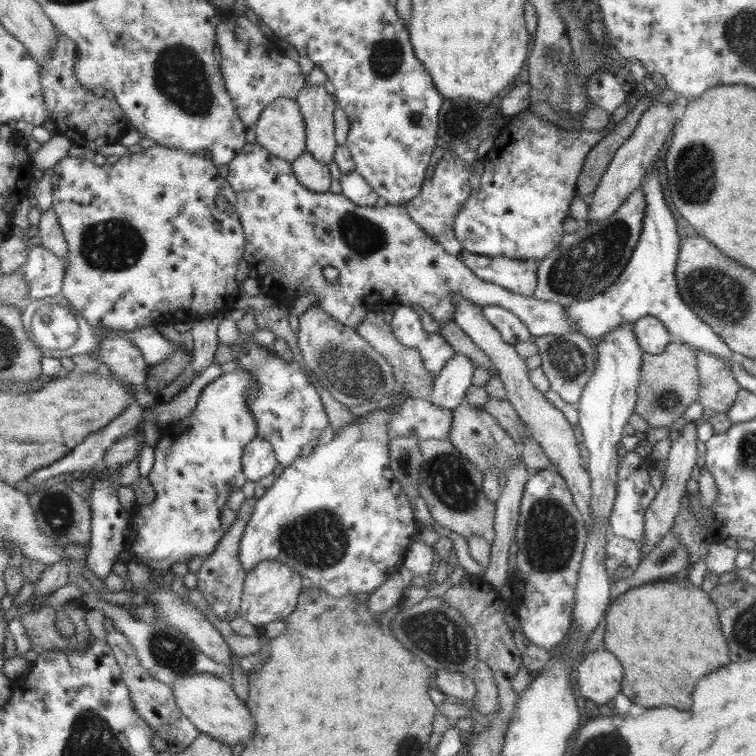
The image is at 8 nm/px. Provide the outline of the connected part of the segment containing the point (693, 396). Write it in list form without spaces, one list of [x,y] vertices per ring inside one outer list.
[[[670,342],[660,354],[642,353],[641,375],[634,412],[651,428],[669,427],[699,397],[699,372],[696,356],[686,343]]]

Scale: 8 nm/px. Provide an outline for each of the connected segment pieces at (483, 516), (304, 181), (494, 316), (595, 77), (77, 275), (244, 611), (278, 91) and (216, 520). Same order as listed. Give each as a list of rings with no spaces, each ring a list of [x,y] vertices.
[[[448,439],[420,440],[419,449],[423,451],[419,496],[428,505],[434,521],[441,527],[459,534],[466,541],[472,536],[480,536],[488,544],[492,544],[496,538],[496,504],[484,494],[481,470],[478,470]]]
[[[305,150],[291,164],[298,183],[304,186],[304,188],[317,193],[330,191],[332,178],[328,166],[315,160],[308,151]]]
[[[500,306],[481,308],[484,317],[501,334],[502,340],[515,345],[530,339],[530,331],[516,315]]]
[[[599,70],[592,74],[586,85],[586,93],[592,99],[592,103],[606,112],[614,112],[622,104],[627,104],[627,93],[622,84],[616,81],[612,74]]]
[[[168,145],[137,147],[130,154],[119,156],[119,159],[116,164],[105,163],[103,166],[97,166],[88,156],[68,154],[49,171],[53,194],[51,209],[57,214],[68,249],[61,292],[71,303],[73,311],[84,317],[94,328],[99,325],[111,330],[130,331],[144,326],[175,325],[189,320],[194,322],[216,313],[224,316],[230,310],[234,310],[234,300],[242,290],[235,276],[238,264],[243,259],[246,239],[239,216],[232,209],[236,195],[227,179],[218,174],[217,167],[206,156],[192,154]]]
[[[263,560],[256,563],[254,569],[246,576],[241,594],[239,616],[256,626],[282,621],[296,608],[297,598],[302,591],[300,574],[296,574],[284,563]]]
[[[226,10],[220,14],[220,21],[216,28],[216,42],[220,47],[220,69],[226,91],[236,107],[236,115],[244,126],[253,128],[266,106],[276,98],[296,99],[298,92],[305,85],[306,76],[302,74],[300,66],[294,68],[280,68],[268,55],[270,40],[254,25],[246,15],[238,15],[233,10]]]
[[[239,369],[230,373],[222,373],[218,375],[218,378],[215,378],[207,384],[200,393],[196,408],[193,408],[193,411],[182,420],[183,425],[186,427],[182,429],[182,432],[170,433],[162,431],[158,443],[153,447],[155,452],[155,461],[152,467],[152,470],[147,474],[152,486],[154,487],[154,492],[156,494],[155,499],[146,504],[146,506],[136,506],[133,510],[133,518],[131,520],[131,529],[130,535],[128,538],[128,548],[130,553],[141,560],[169,560],[170,564],[175,562],[182,562],[183,560],[191,560],[195,556],[206,558],[214,549],[218,547],[218,543],[222,541],[222,535],[224,532],[221,528],[220,521],[220,512],[222,509],[227,506],[227,500],[230,496],[230,493],[233,491],[231,488],[237,486],[241,488],[244,482],[246,482],[246,475],[243,473],[243,468],[241,465],[241,456],[243,455],[244,446],[248,444],[252,439],[257,437],[257,422],[247,405],[247,398],[255,391],[257,387],[257,382],[253,379],[253,376],[243,369]]]

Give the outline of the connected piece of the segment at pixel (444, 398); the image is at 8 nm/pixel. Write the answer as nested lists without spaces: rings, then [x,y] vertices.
[[[455,354],[437,374],[432,388],[425,392],[434,404],[448,410],[465,403],[464,398],[472,385],[476,365],[465,354]]]

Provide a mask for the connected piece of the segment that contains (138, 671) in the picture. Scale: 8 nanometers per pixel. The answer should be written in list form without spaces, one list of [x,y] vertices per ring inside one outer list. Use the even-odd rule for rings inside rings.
[[[116,630],[106,632],[107,646],[112,650],[114,659],[119,664],[123,683],[131,691],[131,701],[135,711],[152,729],[151,745],[156,752],[169,752],[175,755],[182,752],[199,735],[199,730],[175,703],[173,690],[157,678],[150,676],[143,664],[140,664],[134,647],[128,643],[121,632]]]

